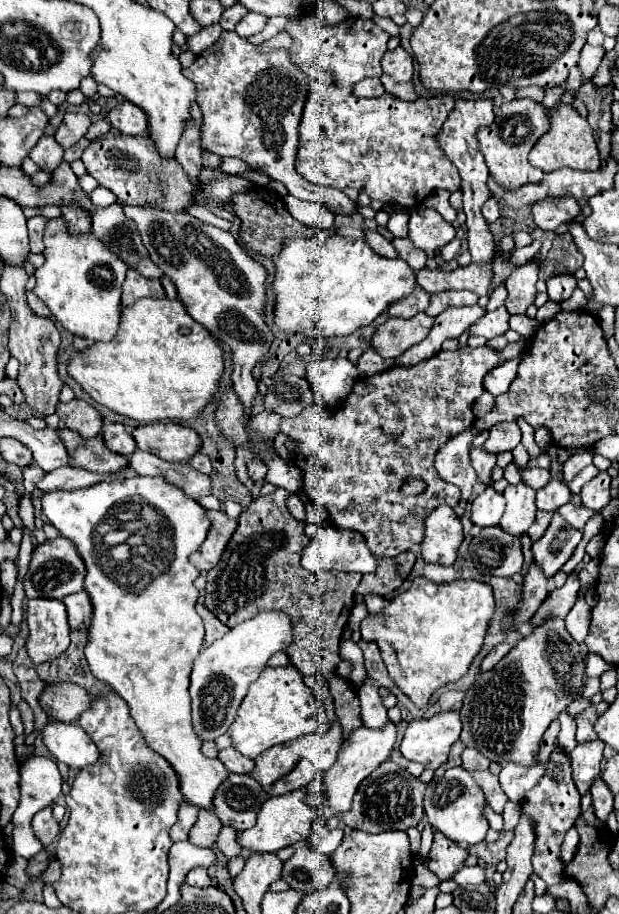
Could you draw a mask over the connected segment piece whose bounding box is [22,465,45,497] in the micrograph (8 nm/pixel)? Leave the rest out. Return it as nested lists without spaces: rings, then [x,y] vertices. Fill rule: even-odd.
[[[30,465],[30,467],[22,469],[22,473],[26,475],[26,479],[24,479],[24,483],[26,483],[26,493],[24,493],[24,495],[32,497],[32,491],[36,489],[36,483],[43,478],[45,473],[38,465]]]

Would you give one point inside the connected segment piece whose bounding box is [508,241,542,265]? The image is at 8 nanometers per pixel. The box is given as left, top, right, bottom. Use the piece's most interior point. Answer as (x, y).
(519, 256)

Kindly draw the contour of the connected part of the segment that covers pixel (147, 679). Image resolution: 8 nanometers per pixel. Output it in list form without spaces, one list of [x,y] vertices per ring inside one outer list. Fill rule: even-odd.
[[[136,475],[126,481],[102,481],[88,489],[76,491],[50,491],[42,497],[42,511],[48,521],[74,545],[84,557],[88,575],[86,575],[86,591],[94,605],[94,617],[88,631],[86,645],[86,661],[96,679],[110,685],[110,689],[120,695],[134,717],[138,729],[146,745],[164,757],[180,781],[180,791],[184,799],[200,809],[214,809],[214,793],[226,781],[230,771],[220,759],[208,759],[202,755],[202,743],[190,725],[190,669],[194,659],[200,653],[204,639],[204,625],[194,605],[198,601],[198,589],[194,587],[194,579],[198,577],[198,569],[190,565],[190,555],[204,543],[210,521],[206,511],[186,493],[164,481],[162,477],[142,477]],[[126,529],[130,533],[140,533],[142,543],[128,551],[128,559],[118,565],[104,565],[112,557],[108,557],[108,549],[100,545],[100,533]]]

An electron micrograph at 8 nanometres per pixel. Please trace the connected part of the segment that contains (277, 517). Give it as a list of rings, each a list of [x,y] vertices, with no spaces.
[[[278,487],[272,495],[258,497],[242,511],[238,519],[238,529],[228,541],[218,561],[218,567],[208,571],[204,607],[210,609],[228,627],[234,627],[238,619],[250,619],[254,617],[256,611],[264,611],[264,609],[280,609],[288,613],[294,623],[294,645],[288,647],[286,653],[302,675],[324,675],[328,679],[334,705],[336,705],[336,717],[340,719],[344,727],[344,739],[346,739],[354,729],[362,725],[362,719],[360,719],[360,705],[358,705],[358,695],[354,693],[354,687],[350,685],[350,681],[336,675],[336,667],[340,663],[338,645],[340,645],[342,631],[348,623],[350,611],[354,607],[354,591],[362,575],[360,573],[324,573],[320,577],[316,573],[310,573],[308,569],[302,569],[300,565],[302,549],[310,543],[310,539],[304,533],[304,521],[294,519],[286,507],[288,495],[290,493],[286,489]]]

